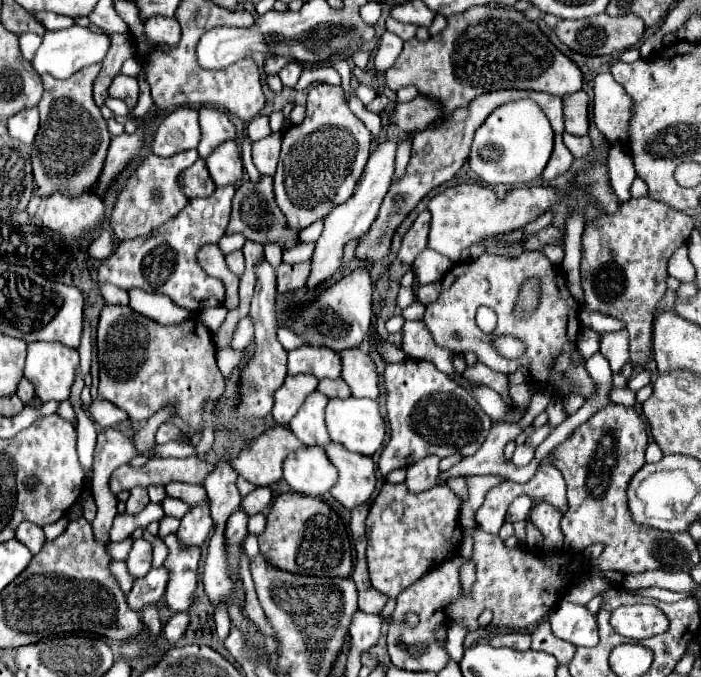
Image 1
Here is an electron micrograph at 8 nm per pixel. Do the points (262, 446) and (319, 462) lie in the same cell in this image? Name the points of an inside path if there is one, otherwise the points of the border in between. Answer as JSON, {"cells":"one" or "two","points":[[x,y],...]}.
{"cells":"two","points":[[282,481],[283,465],[285,459],[287,459],[288,457],[288,454],[294,453],[296,450],[299,449],[304,449],[306,446]]}

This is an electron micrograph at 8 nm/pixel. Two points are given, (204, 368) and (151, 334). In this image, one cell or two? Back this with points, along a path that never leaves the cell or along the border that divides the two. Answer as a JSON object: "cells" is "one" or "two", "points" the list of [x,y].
{"cells":"one","points":[[178,353]]}

